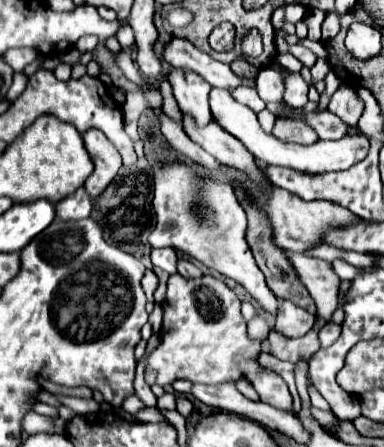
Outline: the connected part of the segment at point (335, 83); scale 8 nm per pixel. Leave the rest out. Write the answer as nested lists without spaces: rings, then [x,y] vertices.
[[[329,71],[327,76],[324,78],[326,88],[321,94],[321,100],[319,100],[319,106],[315,108],[315,112],[323,112],[325,108],[327,108],[327,104],[329,104],[329,98],[333,95],[333,93],[338,89],[341,84],[339,78],[333,71]]]

